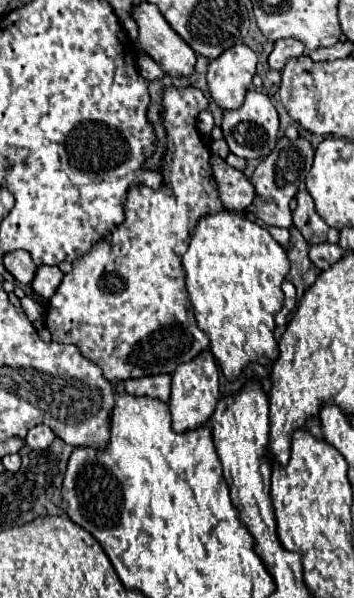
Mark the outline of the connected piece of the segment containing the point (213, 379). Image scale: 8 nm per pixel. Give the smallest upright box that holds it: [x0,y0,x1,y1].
[168,349,220,433]

